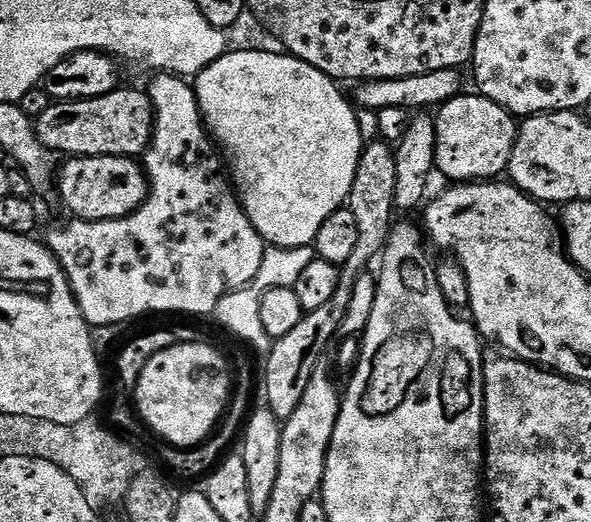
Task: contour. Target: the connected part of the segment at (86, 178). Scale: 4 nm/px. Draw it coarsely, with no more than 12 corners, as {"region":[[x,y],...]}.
{"region":[[77,156],[57,192],[80,220],[120,220],[147,200],[140,161]]}

